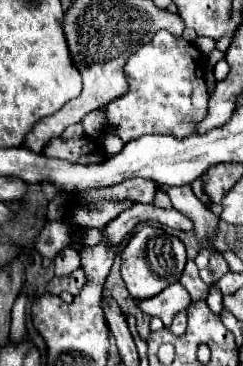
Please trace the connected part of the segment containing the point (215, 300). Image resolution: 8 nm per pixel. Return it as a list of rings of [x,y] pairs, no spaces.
[[[212,285],[212,287],[210,287],[208,297],[206,297],[206,303],[208,303],[210,311],[214,311],[214,313],[222,313],[222,293],[220,293],[218,285]]]

